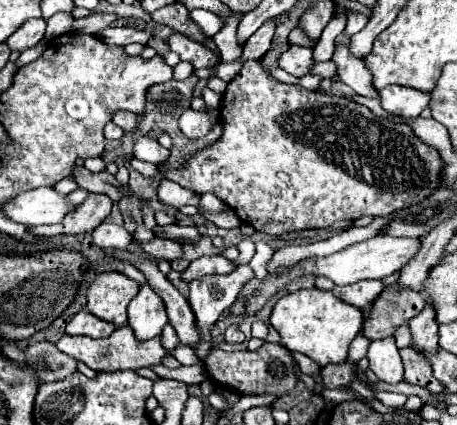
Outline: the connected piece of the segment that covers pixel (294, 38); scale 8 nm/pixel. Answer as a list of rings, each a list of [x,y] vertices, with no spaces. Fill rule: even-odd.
[[[295,27],[288,36],[290,44],[314,48],[318,42],[312,42],[306,35],[302,35],[300,27]]]

